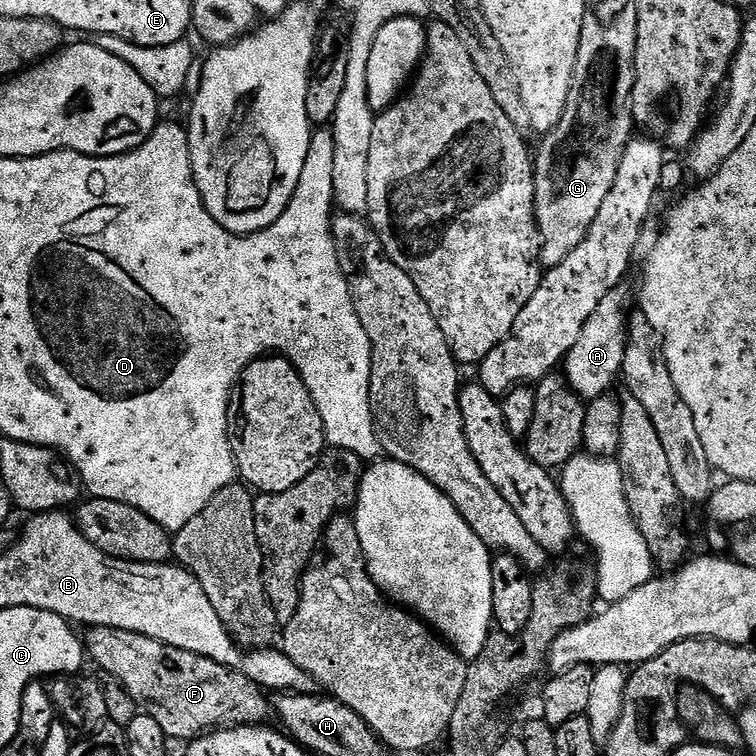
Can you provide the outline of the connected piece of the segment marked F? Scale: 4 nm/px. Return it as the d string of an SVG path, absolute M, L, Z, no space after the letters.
M88 628L86 634L86 652L91 663L93 660L102 671L108 672L104 674L118 681L132 695L137 709L142 710L143 715L154 718L158 726L162 726L169 741L191 742L221 728L260 726L267 721L264 719L270 716L270 700L267 700L269 697L265 689L259 688L254 681L234 668L227 668L225 664L199 656L190 650L178 650L178 646L163 644L154 638L146 638L146 634L130 630Z

